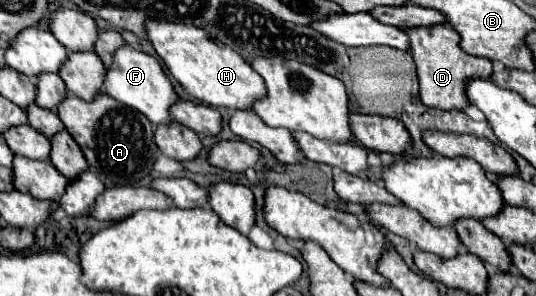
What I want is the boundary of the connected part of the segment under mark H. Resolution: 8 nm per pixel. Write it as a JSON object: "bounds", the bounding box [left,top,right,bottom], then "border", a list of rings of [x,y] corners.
{"bounds":[144,18,264,110],"border":[[[148,18],[144,28],[150,44],[164,60],[168,72],[198,102],[208,106],[224,106],[228,110],[250,110],[252,102],[264,96],[264,80],[250,68],[250,64],[230,46],[208,40],[202,28],[154,18]]]}

